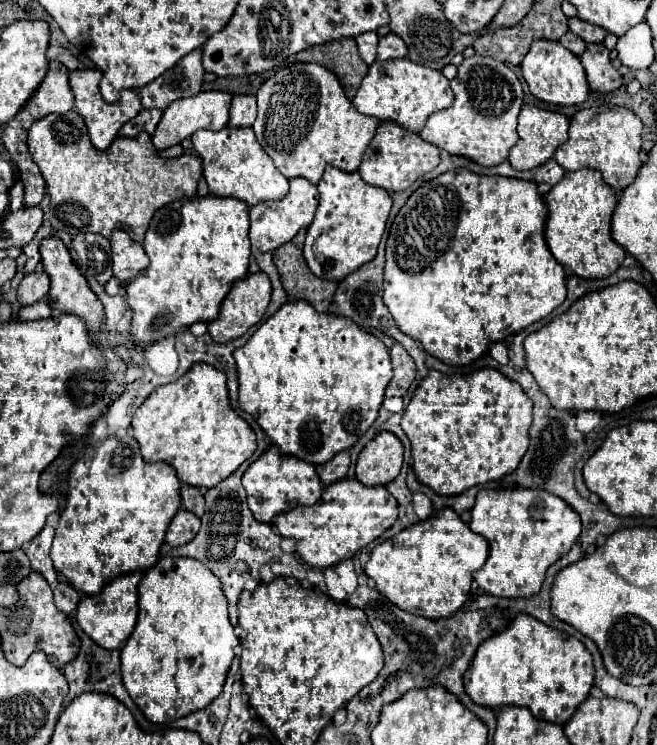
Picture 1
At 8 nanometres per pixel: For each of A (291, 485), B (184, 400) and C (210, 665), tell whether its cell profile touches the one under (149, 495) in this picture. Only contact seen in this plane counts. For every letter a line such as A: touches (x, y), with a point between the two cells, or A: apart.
A: apart
B: touches (162, 462)
C: touches (152, 565)

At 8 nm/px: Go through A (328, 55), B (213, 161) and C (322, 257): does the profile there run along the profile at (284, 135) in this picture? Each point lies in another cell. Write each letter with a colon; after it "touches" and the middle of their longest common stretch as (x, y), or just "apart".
A: touches (335, 77)
B: touches (267, 154)
C: touches (335, 167)

